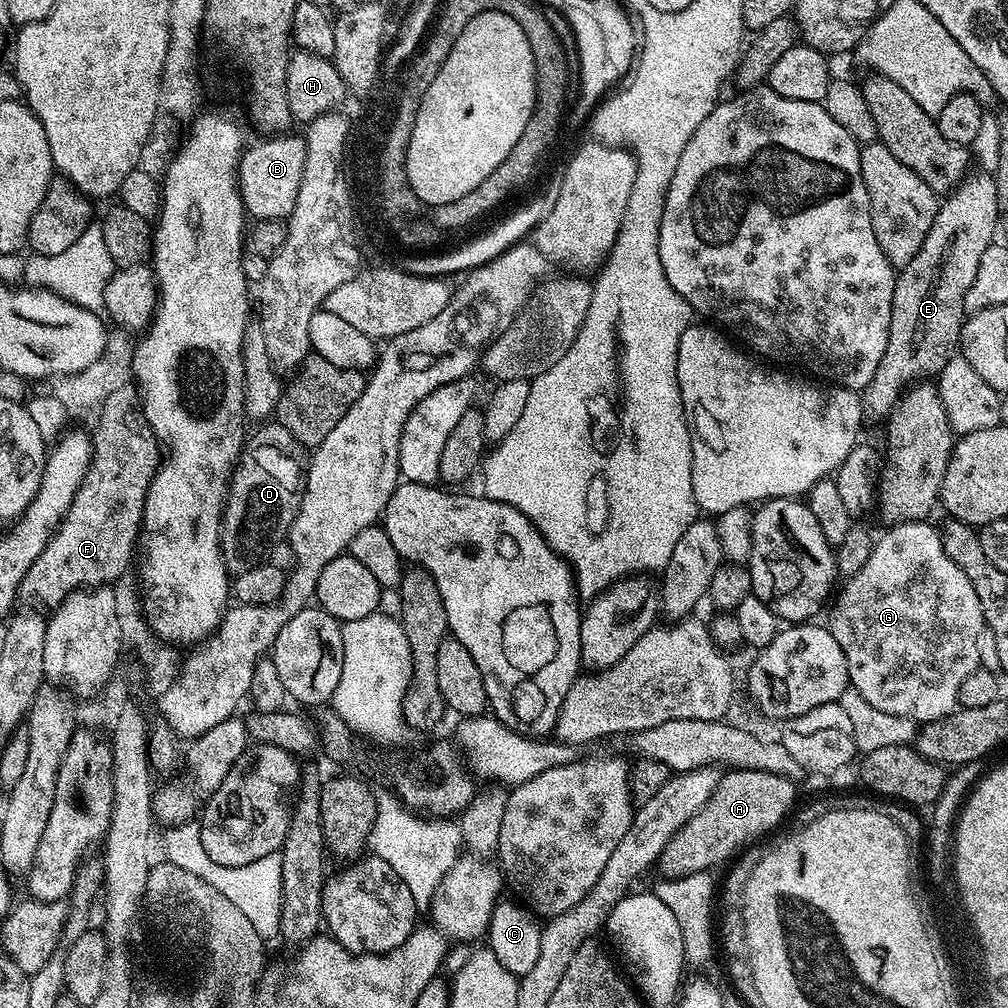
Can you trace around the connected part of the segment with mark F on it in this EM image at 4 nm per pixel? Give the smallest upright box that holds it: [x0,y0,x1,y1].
[20,384,162,610]

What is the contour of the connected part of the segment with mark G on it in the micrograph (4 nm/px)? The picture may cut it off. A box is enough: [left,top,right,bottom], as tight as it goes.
[826,520,985,724]

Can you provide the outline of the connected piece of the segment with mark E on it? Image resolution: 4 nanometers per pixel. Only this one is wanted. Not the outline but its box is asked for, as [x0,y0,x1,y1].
[862,171,999,417]

